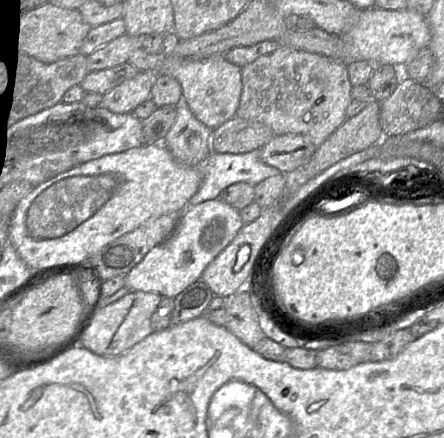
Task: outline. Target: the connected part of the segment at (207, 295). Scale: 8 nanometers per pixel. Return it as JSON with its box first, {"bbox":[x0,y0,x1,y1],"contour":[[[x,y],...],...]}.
{"bbox":[171,279,213,326],"contour":[[[201,279],[189,285],[173,299],[171,326],[201,316],[213,297],[212,290]]]}

